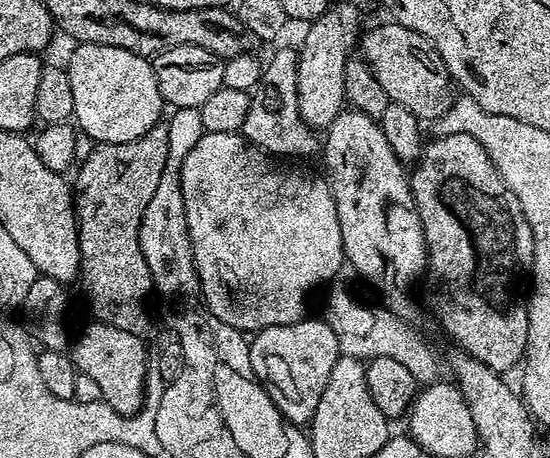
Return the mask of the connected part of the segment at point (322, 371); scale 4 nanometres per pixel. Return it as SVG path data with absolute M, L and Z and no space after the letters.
M306 316L300 322L292 322L286 326L272 326L256 331L249 342L249 355L253 377L264 386L281 415L294 426L300 427L312 423L315 408L319 408L319 396L323 396L323 388L327 388L327 380L331 380L331 368L335 368L337 359L342 357L335 332L331 332L329 325L320 317L312 316Z

